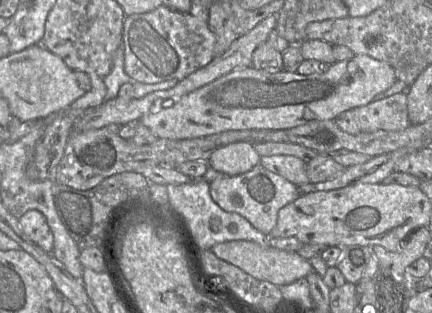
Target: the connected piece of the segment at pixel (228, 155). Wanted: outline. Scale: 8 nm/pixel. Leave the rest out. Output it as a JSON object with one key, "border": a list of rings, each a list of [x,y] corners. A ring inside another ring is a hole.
{"border":[[[239,141],[216,149],[207,161],[207,165],[225,175],[238,175],[257,166],[260,156],[253,143]]]}

